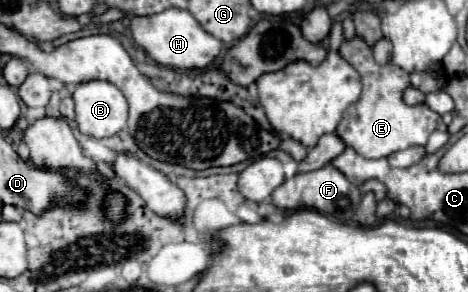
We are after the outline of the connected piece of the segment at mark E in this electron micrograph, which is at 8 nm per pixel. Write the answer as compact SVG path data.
M362 36L344 40L340 46L340 56L348 60L362 76L362 98L360 104L354 104L344 112L342 122L336 128L336 134L354 148L364 158L386 158L394 152L406 150L410 146L426 146L428 136L434 130L446 130L440 114L432 112L426 104L408 106L402 100L404 90L410 86L410 74L394 64L378 64L372 58L372 48Z

